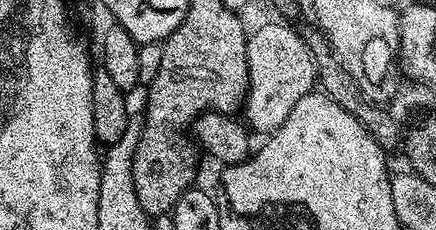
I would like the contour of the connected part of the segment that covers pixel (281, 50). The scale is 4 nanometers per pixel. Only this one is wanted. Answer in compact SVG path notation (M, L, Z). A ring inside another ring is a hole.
M265 22L248 35L247 68L249 91L243 107L244 121L250 131L279 129L291 116L291 108L299 104L304 94L310 93L318 81L317 66L304 37L281 22Z

